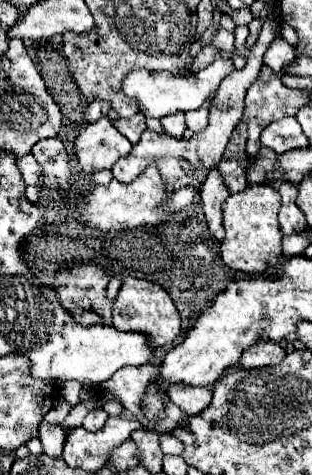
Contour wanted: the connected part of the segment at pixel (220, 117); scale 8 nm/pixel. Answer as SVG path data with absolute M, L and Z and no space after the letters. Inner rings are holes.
M265 21L263 27L261 27L261 33L259 33L259 39L257 43L253 45L249 57L247 57L247 63L241 71L233 71L229 73L219 89L217 89L217 95L213 99L213 105L211 105L211 111L209 111L209 125L205 127L205 131L201 133L195 133L191 139L175 139L175 137L169 137L169 135L159 135L151 129L143 131L139 143L131 149L131 153L123 159L119 159L115 163L115 167L111 169L113 171L113 177L117 181L133 181L135 177L139 177L145 167L149 167L151 163L155 163L157 167L161 167L161 179L165 183L165 191L167 193L173 193L177 189L183 189L183 187L199 187L207 173L217 167L217 163L221 161L223 157L223 151L225 151L225 145L229 143L229 137L235 129L235 125L239 123L239 119L243 117L243 101L245 101L245 91L251 87L251 83L257 79L259 75L259 69L263 65L263 53L267 51L267 47L271 45L271 41L277 37L277 25L271 23L271 21ZM181 161L187 161L191 165L191 171L193 175L189 175L183 167L181 167ZM199 167L203 167L203 171L199 171Z

